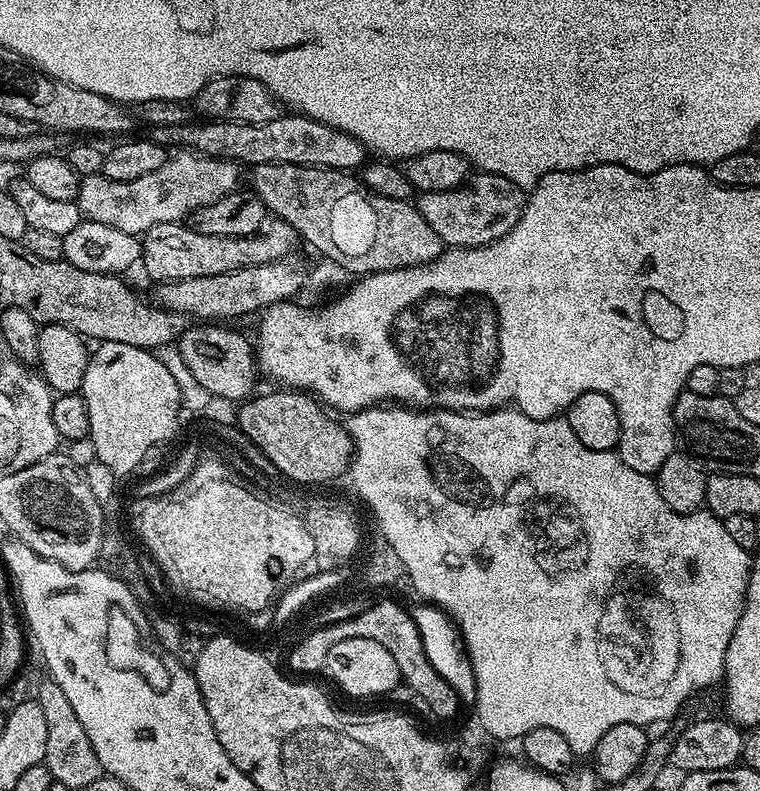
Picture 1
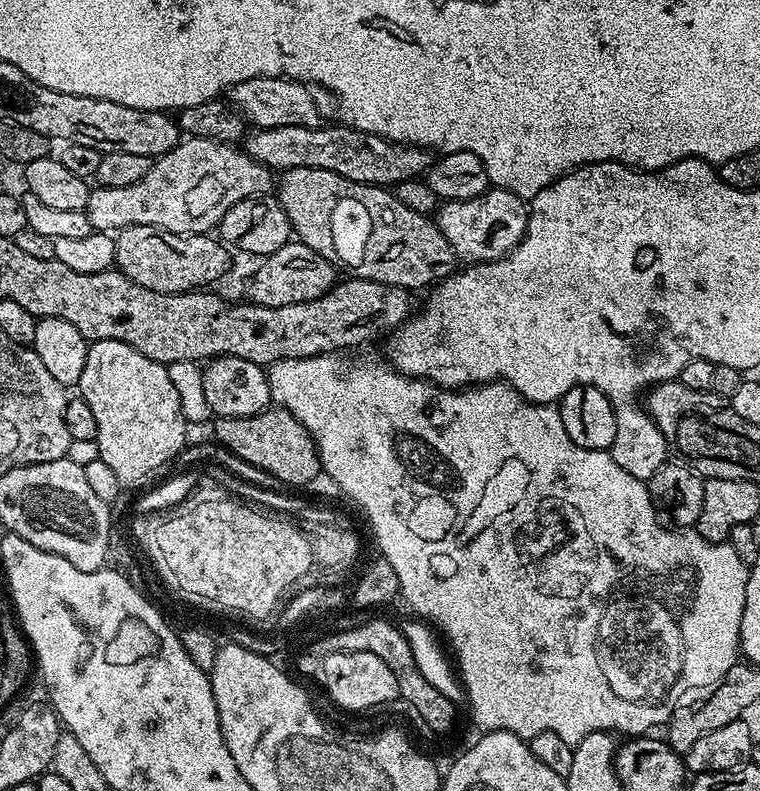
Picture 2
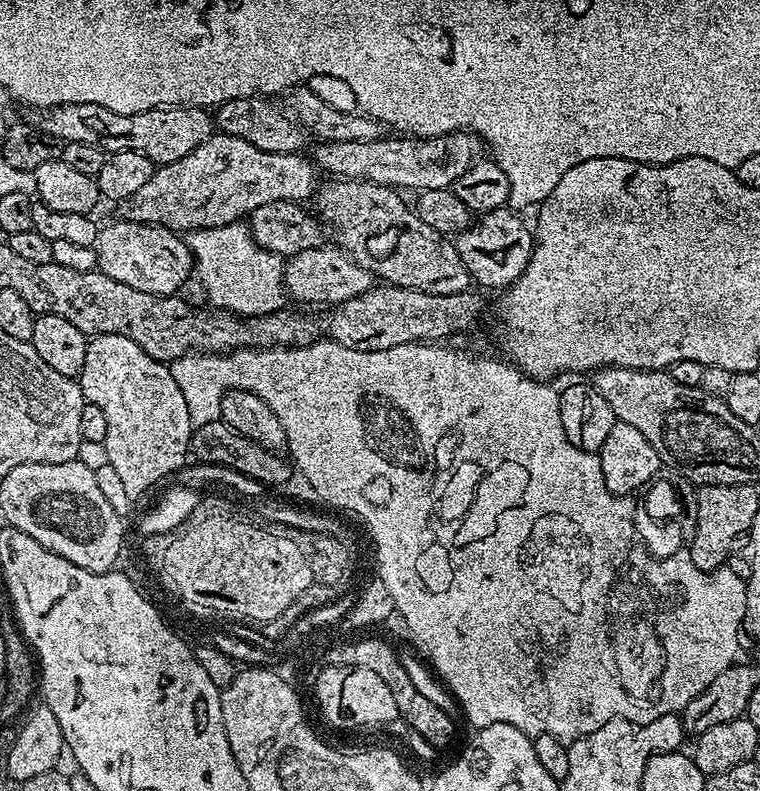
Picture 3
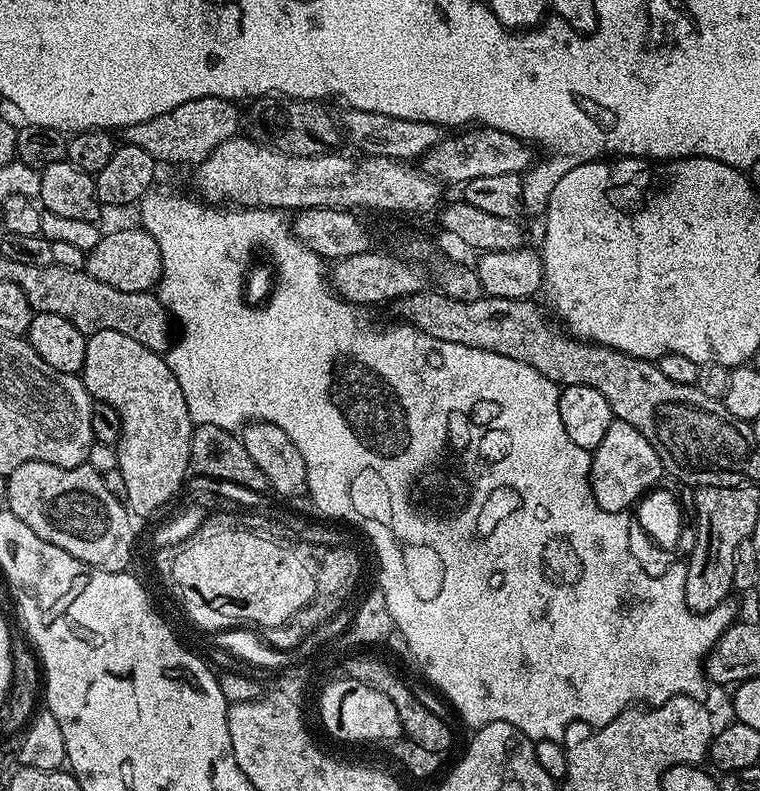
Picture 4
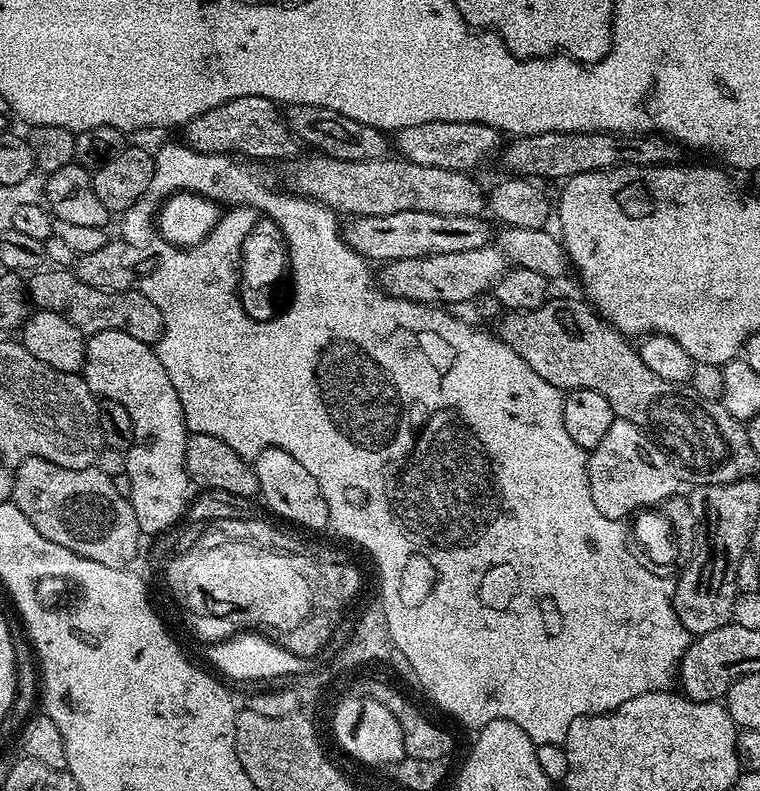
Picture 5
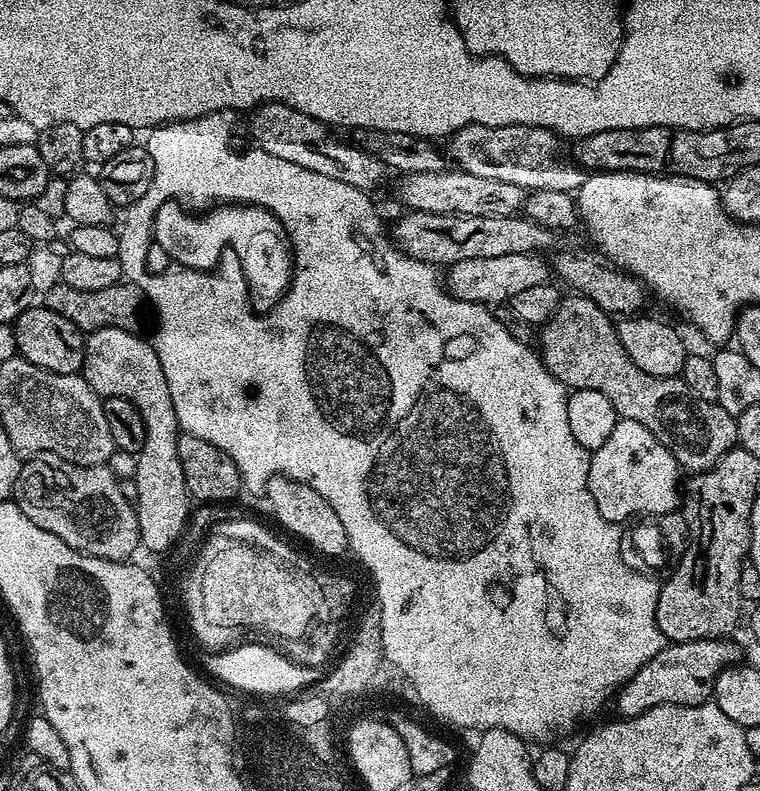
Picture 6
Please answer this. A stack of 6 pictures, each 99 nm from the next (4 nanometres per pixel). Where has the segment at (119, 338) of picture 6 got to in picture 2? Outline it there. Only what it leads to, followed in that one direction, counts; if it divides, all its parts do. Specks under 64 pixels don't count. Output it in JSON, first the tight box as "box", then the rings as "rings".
{"box":[78,340,190,486],"rings":[[[94,340],[89,343],[78,391],[86,406],[90,406],[98,425],[95,442],[99,459],[106,462],[110,470],[114,470],[121,486],[136,484],[146,479],[151,472],[158,471],[167,460],[168,463],[175,461],[189,443],[190,428],[180,414],[178,390],[174,390],[174,382],[170,382],[167,367],[146,358],[146,354],[138,354],[138,350],[134,350],[134,346],[126,346],[126,342]]]}

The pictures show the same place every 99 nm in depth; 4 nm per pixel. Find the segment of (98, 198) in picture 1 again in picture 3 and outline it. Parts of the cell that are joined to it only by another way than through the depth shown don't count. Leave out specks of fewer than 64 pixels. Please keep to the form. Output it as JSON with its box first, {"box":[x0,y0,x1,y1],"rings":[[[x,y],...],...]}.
{"box":[122,134,318,234],"rings":[[[213,134],[197,148],[190,150],[186,158],[159,165],[153,171],[150,182],[134,190],[134,194],[123,201],[122,216],[125,220],[133,220],[139,224],[156,224],[159,228],[171,228],[177,234],[196,232],[200,228],[221,228],[243,221],[251,216],[254,210],[258,210],[258,206],[270,206],[270,202],[307,201],[307,196],[309,199],[318,187],[316,176],[318,177],[318,169],[307,155],[258,150],[258,146],[250,146],[250,142],[242,138]]]}

